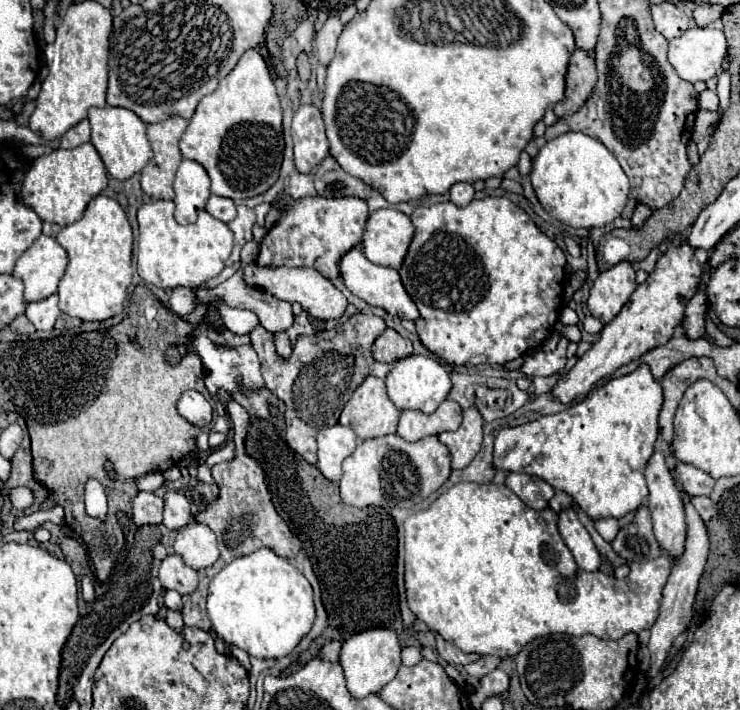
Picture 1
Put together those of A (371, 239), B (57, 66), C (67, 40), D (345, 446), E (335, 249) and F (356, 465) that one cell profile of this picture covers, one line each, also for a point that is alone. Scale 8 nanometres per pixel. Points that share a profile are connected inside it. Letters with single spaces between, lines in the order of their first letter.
A
B C
D
E
F

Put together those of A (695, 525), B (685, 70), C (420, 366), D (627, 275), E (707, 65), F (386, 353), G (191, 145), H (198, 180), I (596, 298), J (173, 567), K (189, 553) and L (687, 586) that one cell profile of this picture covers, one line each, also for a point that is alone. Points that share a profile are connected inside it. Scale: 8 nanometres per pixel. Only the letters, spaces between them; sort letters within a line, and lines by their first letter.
A L
B E
C
D I
F
G
H
J
K

